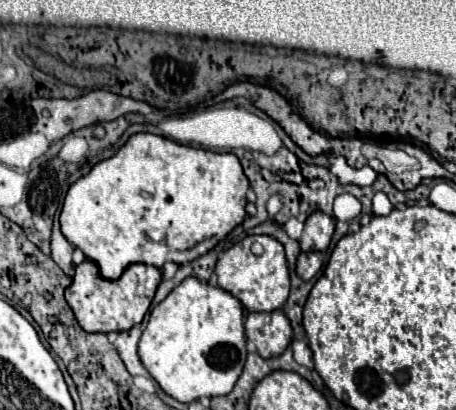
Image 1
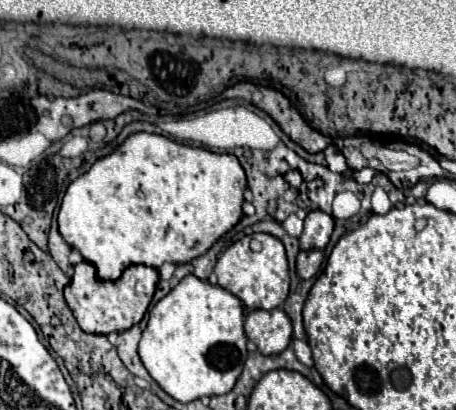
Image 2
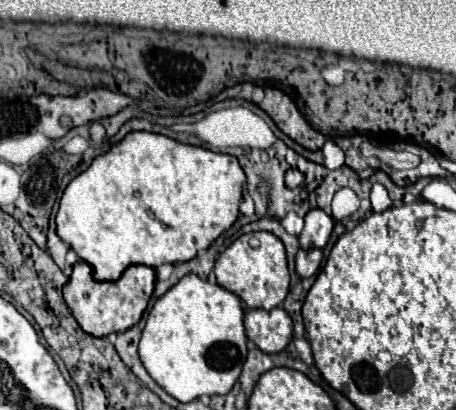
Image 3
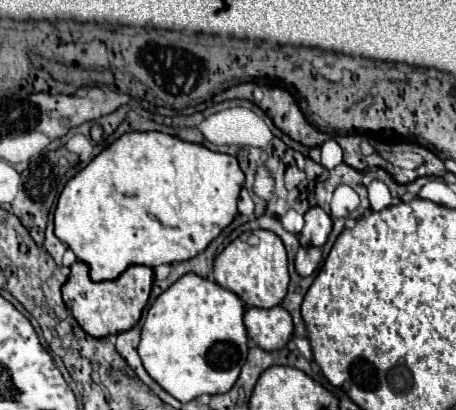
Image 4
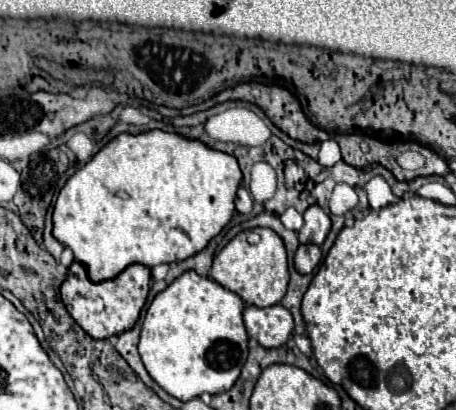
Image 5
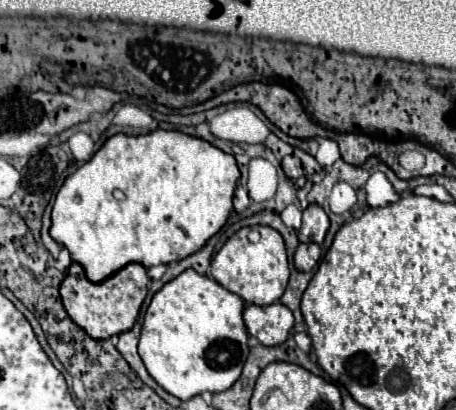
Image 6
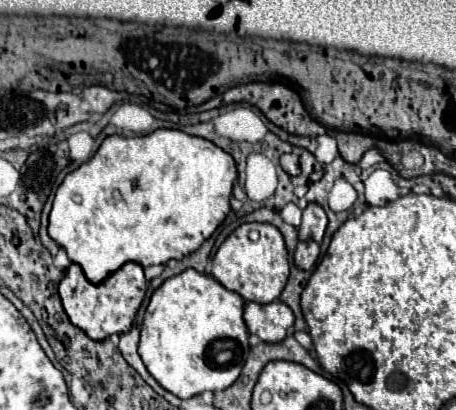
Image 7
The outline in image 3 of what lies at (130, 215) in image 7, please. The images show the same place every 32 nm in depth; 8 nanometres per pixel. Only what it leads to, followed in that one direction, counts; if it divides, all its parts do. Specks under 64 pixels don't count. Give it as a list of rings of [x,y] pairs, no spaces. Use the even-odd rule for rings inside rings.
[[[130,132],[66,186],[56,214],[56,232],[94,268],[96,280],[118,280],[132,264],[158,268],[164,262],[178,264],[196,258],[238,220],[244,186],[246,176],[236,156],[180,144],[164,134]]]

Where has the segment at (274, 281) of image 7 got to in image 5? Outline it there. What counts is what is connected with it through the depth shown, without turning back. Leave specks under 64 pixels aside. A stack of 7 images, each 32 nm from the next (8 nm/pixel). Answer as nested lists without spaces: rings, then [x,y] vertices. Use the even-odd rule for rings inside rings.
[[[270,228],[244,230],[216,254],[210,274],[218,284],[238,294],[248,306],[258,306],[258,308],[274,306],[284,298],[288,288],[288,260],[284,242]],[[251,231],[258,234],[258,242],[248,242]]]

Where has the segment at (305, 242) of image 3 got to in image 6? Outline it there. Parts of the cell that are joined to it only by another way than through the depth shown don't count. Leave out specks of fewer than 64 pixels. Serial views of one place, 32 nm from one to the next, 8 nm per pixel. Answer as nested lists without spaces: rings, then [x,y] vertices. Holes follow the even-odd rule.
[[[310,204],[304,210],[302,228],[298,230],[298,238],[300,238],[300,242],[322,244],[328,228],[330,228],[330,220],[328,220],[326,212],[318,204]]]

